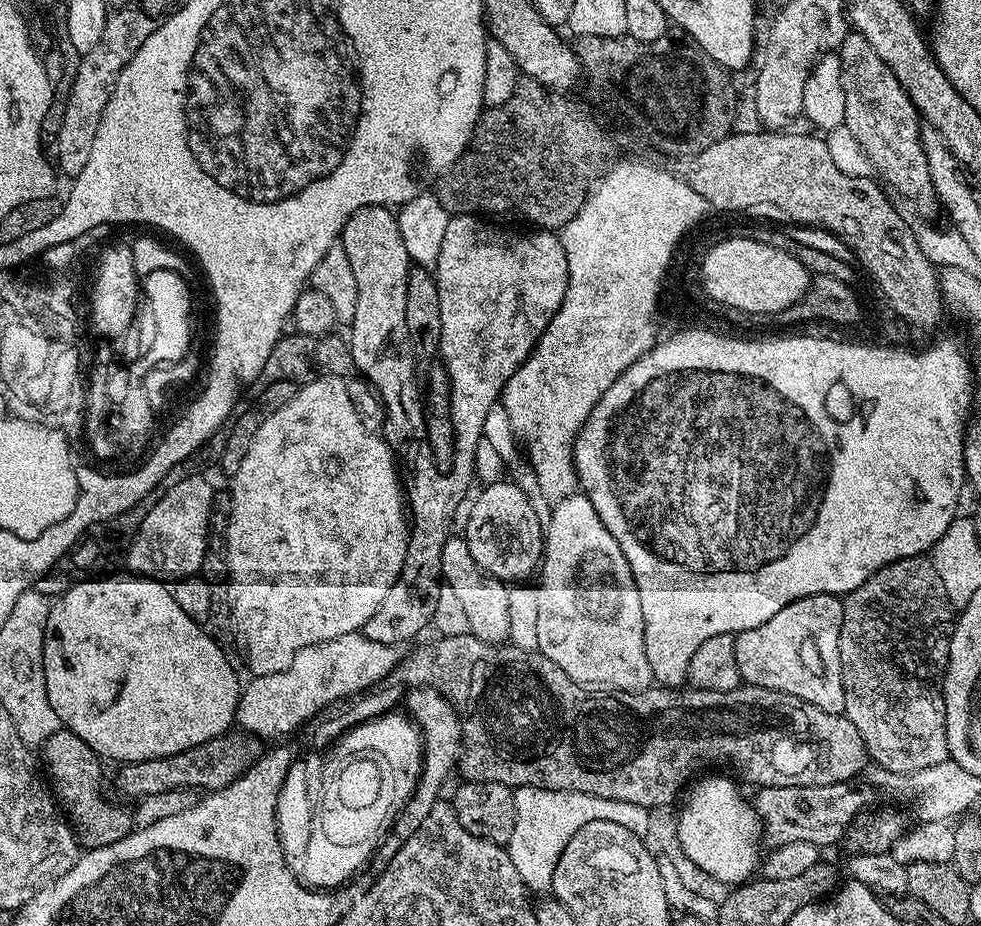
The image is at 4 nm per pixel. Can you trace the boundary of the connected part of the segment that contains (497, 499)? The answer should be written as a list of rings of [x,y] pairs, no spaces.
[[[510,480],[496,482],[486,487],[475,500],[466,522],[464,537],[470,548],[470,554],[484,572],[505,582],[520,582],[535,573],[543,557],[544,526],[538,522],[538,516],[530,500],[522,490]]]

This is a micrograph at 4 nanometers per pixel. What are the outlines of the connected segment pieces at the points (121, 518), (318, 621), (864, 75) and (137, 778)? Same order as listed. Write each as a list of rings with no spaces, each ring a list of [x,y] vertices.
[[[141,502],[130,506],[130,510],[126,510],[122,514],[118,514],[114,518],[104,520],[100,524],[96,524],[93,528],[88,529],[80,541],[70,549],[62,558],[58,558],[56,565],[40,580],[36,581],[34,588],[41,592],[42,595],[52,598],[57,594],[65,592],[67,588],[73,588],[78,582],[86,582],[87,580],[97,579],[112,568],[116,563],[125,559],[132,539],[136,536],[138,526],[142,522],[142,518],[146,518],[149,505]]]
[[[317,375],[307,384],[299,385],[294,398],[290,398],[286,406],[274,410],[274,414],[270,414],[270,418],[266,418],[266,422],[258,426],[254,438],[248,443],[242,462],[235,465],[233,472],[236,473],[232,476],[232,513],[228,516],[226,581],[226,587],[232,591],[232,632],[236,635],[236,644],[240,647],[252,676],[278,674],[278,670],[287,670],[291,666],[298,650],[314,646],[318,642],[326,642],[330,638],[342,638],[342,634],[361,631],[364,624],[374,618],[374,610],[384,604],[386,594],[390,594],[390,586],[394,586],[402,570],[410,524],[402,503],[402,480],[398,475],[398,465],[391,448],[384,440],[383,407],[375,391],[363,379]]]
[[[849,31],[840,44],[838,55],[841,58],[843,96],[846,97],[843,124],[850,128],[873,169],[878,174],[880,171],[879,179],[886,180],[889,184],[887,187],[893,193],[898,192],[908,200],[916,200],[917,206],[924,212],[937,207],[930,166],[926,164],[926,150],[922,150],[920,141],[921,115],[906,89],[860,32]]]
[[[229,730],[210,742],[202,742],[202,746],[182,750],[173,756],[139,760],[133,764],[121,763],[116,772],[116,792],[131,802],[139,802],[150,794],[162,794],[166,790],[179,788],[199,790],[204,794],[217,792],[233,784],[243,772],[248,771],[261,752],[262,746],[257,737],[249,736],[243,730]]]

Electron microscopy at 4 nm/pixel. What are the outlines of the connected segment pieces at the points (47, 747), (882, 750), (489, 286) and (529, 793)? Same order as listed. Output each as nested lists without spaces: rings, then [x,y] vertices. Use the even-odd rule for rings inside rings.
[[[61,728],[44,741],[42,751],[44,751],[44,760],[42,756],[42,762],[43,765],[44,762],[46,764],[46,766],[44,765],[46,780],[56,799],[57,807],[63,812],[69,824],[72,825],[77,840],[80,841],[83,847],[89,849],[113,845],[114,842],[121,841],[122,838],[128,836],[134,830],[134,816],[131,809],[112,804],[102,796],[103,763],[93,749],[86,746],[76,734],[68,729]]]
[[[927,555],[911,556],[886,565],[870,578],[866,578],[866,582],[862,582],[862,586],[858,586],[843,597],[844,617],[842,618],[842,630],[840,631],[840,673],[842,674],[842,686],[844,687],[843,715],[854,724],[855,729],[861,734],[861,738],[867,744],[869,757],[873,761],[877,760],[878,763],[876,764],[888,774],[894,774],[899,769],[920,770],[922,767],[935,766],[948,759],[944,675],[950,658],[950,642],[958,618],[949,616],[948,600],[945,600],[945,590],[941,588],[940,582],[938,573],[931,566]]]
[[[449,215],[449,222],[447,223],[446,234],[443,235],[443,241],[441,250],[438,252],[437,262],[434,267],[434,275],[438,290],[439,305],[441,306],[441,316],[442,316],[442,332],[440,340],[439,349],[439,359],[442,361],[445,370],[448,371],[448,377],[450,378],[450,394],[448,395],[447,402],[450,406],[450,418],[454,422],[454,450],[458,450],[458,464],[453,464],[458,466],[460,470],[464,468],[464,450],[472,450],[475,456],[479,457],[482,452],[482,445],[484,444],[484,427],[486,426],[486,414],[490,414],[490,410],[497,407],[498,401],[504,395],[504,387],[506,382],[510,382],[510,378],[518,370],[518,366],[522,366],[522,362],[526,362],[526,358],[534,351],[536,348],[536,343],[542,338],[542,334],[546,330],[546,326],[550,326],[550,322],[554,318],[554,314],[558,314],[558,310],[562,306],[562,302],[566,298],[566,290],[568,289],[568,263],[566,262],[566,250],[562,246],[559,235],[552,230],[516,230],[520,232],[511,232],[511,227],[501,226],[496,222],[489,222],[487,219],[481,218],[479,216],[454,216]]]
[[[520,787],[515,794],[514,834],[510,834],[507,850],[525,887],[531,893],[551,891],[554,867],[566,842],[590,822],[618,822],[635,836],[647,837],[649,809],[634,806],[634,802],[614,802],[610,798],[594,798],[577,791],[546,791],[541,788]]]

